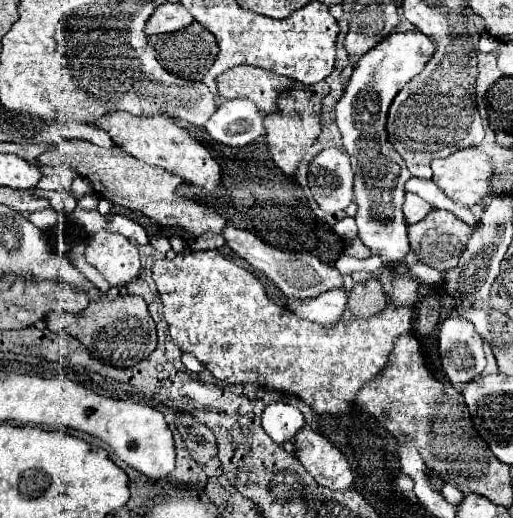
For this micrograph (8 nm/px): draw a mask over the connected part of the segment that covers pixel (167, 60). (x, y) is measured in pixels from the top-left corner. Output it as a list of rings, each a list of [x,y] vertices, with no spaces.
[[[191,23],[189,27],[185,27],[177,33],[149,37],[149,45],[155,49],[155,55],[157,55],[157,61],[161,63],[161,67],[165,67],[169,73],[189,79],[189,81],[201,81],[219,53],[215,37],[199,23]]]

